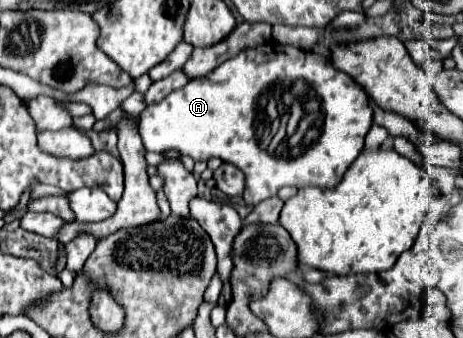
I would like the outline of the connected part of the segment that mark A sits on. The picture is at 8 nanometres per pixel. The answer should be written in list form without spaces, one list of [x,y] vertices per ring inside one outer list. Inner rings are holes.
[[[267,42],[259,48],[247,48],[237,56],[219,64],[213,72],[193,78],[187,86],[171,92],[161,102],[151,104],[139,116],[139,134],[151,152],[175,148],[195,161],[221,158],[235,164],[245,174],[243,200],[249,206],[263,202],[277,194],[281,186],[337,186],[347,168],[363,150],[363,140],[373,124],[373,108],[369,106],[367,92],[347,74],[335,70],[333,62],[319,52]],[[301,106],[303,116],[293,136],[279,130],[279,122],[287,122],[291,108]]]

